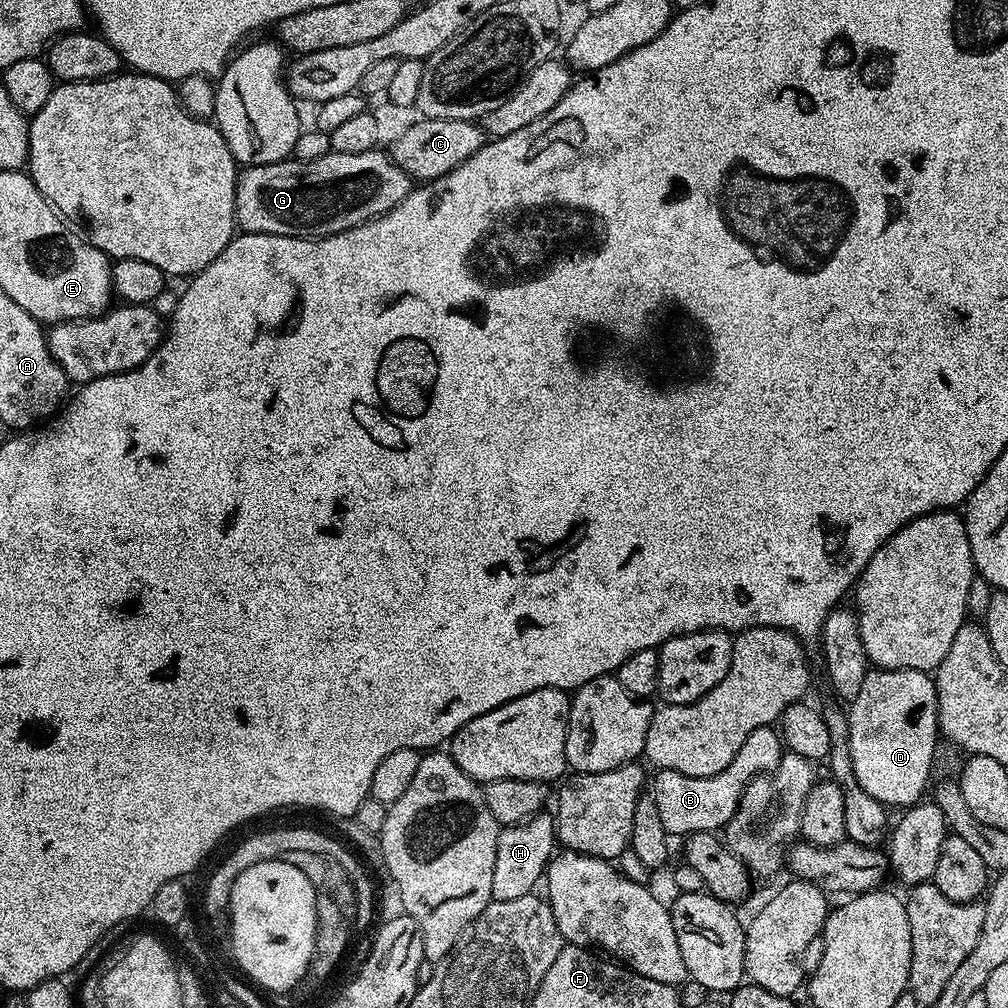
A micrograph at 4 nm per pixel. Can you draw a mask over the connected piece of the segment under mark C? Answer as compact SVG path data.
M420 118L417 119L417 121L417 124L410 125L409 128L393 142L392 148L390 147L392 161L416 182L437 180L446 174L450 174L450 170L462 166L462 162L466 162L466 158L478 154L478 150L486 143L486 133L483 127L475 120L451 120L450 118L434 118L430 120Z

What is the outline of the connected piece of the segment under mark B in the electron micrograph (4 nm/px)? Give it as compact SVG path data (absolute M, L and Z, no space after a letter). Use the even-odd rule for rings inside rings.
M769 726L754 730L754 734L750 734L750 738L746 738L746 742L742 742L742 750L738 750L738 754L734 754L734 762L730 762L730 766L726 766L726 770L713 776L687 776L678 774L674 770L659 769L655 773L656 781L653 782L652 788L650 784L650 795L654 798L654 802L658 802L658 815L662 817L662 826L666 826L669 834L673 837L677 836L677 838L683 838L690 832L716 832L723 829L732 821L734 814L740 808L742 794L753 776L774 772L780 765L780 759L784 757L785 751L786 745L781 733L775 727Z

